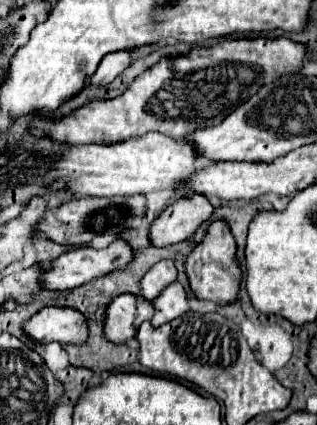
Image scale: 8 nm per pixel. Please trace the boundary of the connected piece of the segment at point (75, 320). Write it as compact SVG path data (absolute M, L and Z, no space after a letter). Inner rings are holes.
M46 306L24 324L24 332L42 344L56 340L60 344L78 346L78 342L86 342L88 322L84 314L78 314L78 310Z

